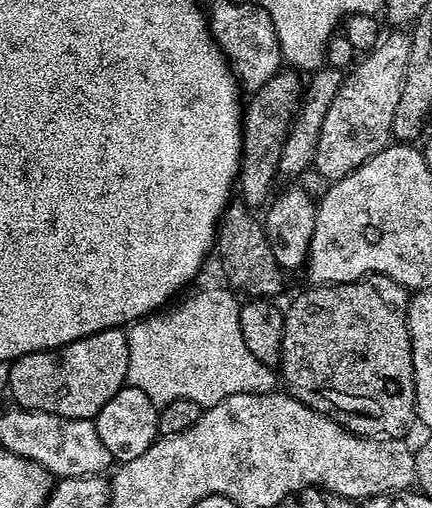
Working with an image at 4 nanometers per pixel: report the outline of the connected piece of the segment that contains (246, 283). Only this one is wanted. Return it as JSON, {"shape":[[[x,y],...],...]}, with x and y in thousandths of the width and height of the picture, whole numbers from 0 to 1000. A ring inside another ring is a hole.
{"shape":[[[539,388],[530,402],[523,406],[514,429],[507,437],[507,451],[500,463],[500,492],[509,496],[509,508],[514,512],[514,524],[519,528],[519,539],[525,547],[521,553],[530,559],[530,565],[549,577],[565,577],[574,587],[620,587],[632,589],[646,585],[657,563],[660,537],[639,518],[639,508],[630,498],[630,488],[618,476],[616,455],[604,431],[597,431],[586,423],[590,421],[574,407],[567,396],[558,388]]]}

